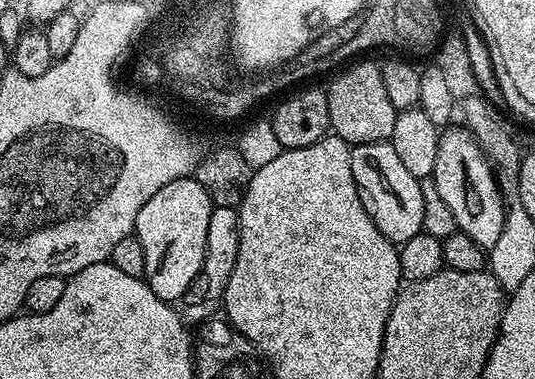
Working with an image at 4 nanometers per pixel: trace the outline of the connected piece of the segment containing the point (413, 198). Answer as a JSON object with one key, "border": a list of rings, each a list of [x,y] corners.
{"border":[[[359,143],[351,150],[351,177],[355,177],[355,185],[359,193],[359,201],[363,201],[363,209],[375,221],[375,229],[383,233],[393,244],[400,245],[411,241],[411,237],[422,234],[423,225],[423,193],[421,180],[411,177],[411,172],[401,163],[395,154],[392,143]]]}

